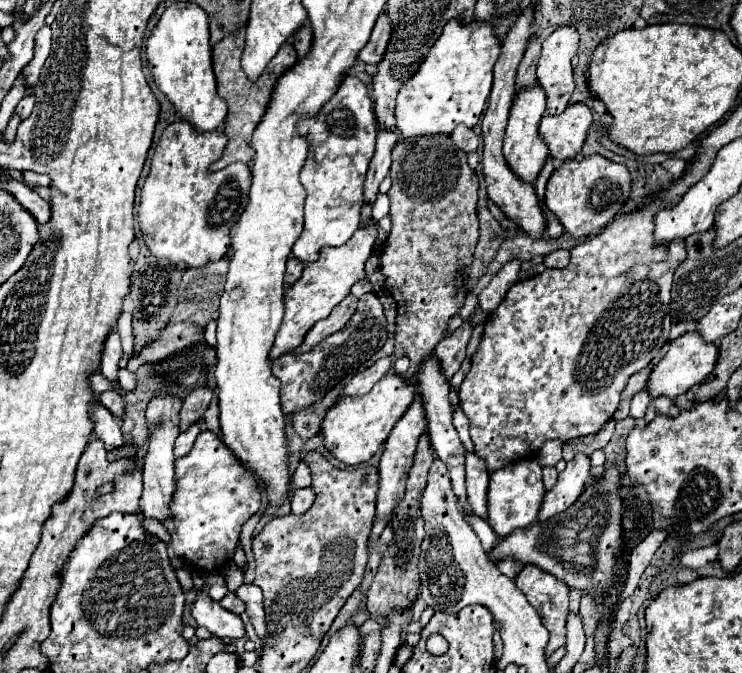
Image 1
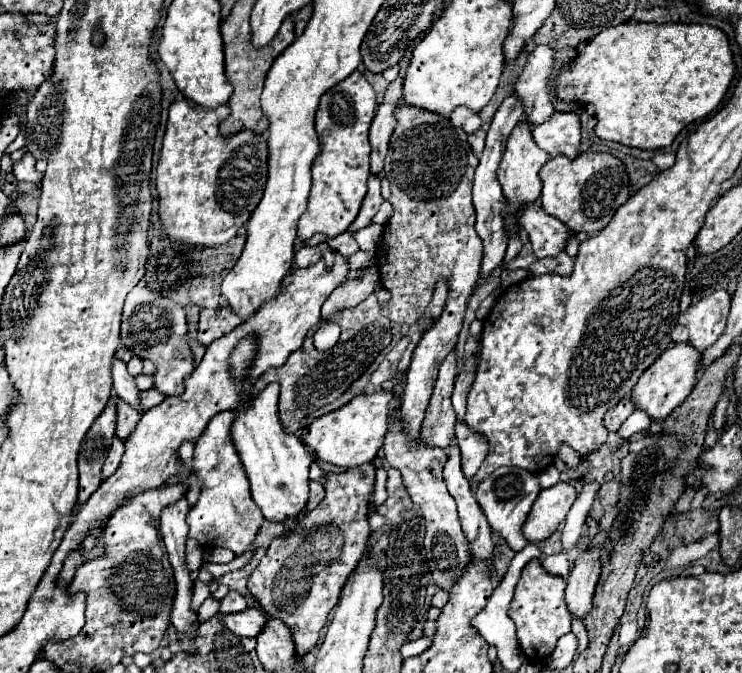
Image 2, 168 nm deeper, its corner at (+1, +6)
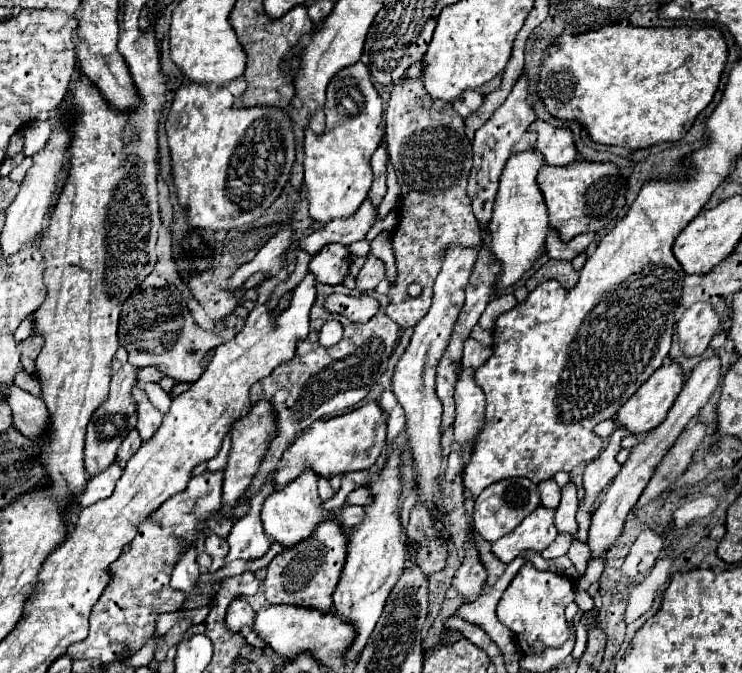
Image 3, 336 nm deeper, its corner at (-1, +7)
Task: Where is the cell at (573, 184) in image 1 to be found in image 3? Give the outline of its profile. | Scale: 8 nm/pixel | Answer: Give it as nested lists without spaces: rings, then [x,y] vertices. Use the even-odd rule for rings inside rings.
[[[573,161],[567,167],[543,165],[537,175],[537,185],[545,197],[549,211],[549,225],[563,241],[571,241],[581,233],[597,233],[605,229],[625,205],[625,185],[627,181],[619,173],[619,167],[613,163],[591,163],[591,161]]]

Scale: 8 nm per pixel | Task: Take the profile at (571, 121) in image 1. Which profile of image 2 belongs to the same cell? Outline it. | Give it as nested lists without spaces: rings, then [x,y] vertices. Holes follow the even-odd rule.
[[[555,112],[547,122],[539,124],[533,128],[533,138],[539,148],[549,152],[549,156],[567,156],[575,158],[579,154],[579,142],[581,142],[581,124],[579,124],[579,114],[575,112]]]

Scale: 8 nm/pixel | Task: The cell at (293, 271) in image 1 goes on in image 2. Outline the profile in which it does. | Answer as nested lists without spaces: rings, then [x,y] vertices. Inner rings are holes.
[[[323,244],[323,246],[303,246],[295,252],[295,266],[297,268],[307,268],[313,266],[319,258],[325,258],[327,262],[331,262],[331,250]]]

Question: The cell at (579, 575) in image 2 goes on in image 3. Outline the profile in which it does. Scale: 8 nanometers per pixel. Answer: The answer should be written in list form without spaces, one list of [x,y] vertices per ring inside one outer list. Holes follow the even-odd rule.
[[[713,355],[709,359],[703,359],[695,369],[693,373],[687,377],[679,397],[675,399],[673,407],[669,409],[665,421],[655,427],[653,431],[645,433],[643,439],[639,439],[639,443],[631,449],[631,455],[627,459],[627,463],[621,467],[621,471],[617,473],[617,477],[613,479],[613,483],[609,485],[609,489],[603,493],[601,497],[601,503],[597,505],[597,511],[593,513],[593,521],[591,521],[591,529],[589,529],[589,541],[587,545],[593,549],[591,551],[591,557],[597,557],[597,555],[603,555],[611,545],[613,541],[621,535],[621,529],[623,529],[623,521],[627,517],[627,513],[635,507],[637,499],[641,497],[643,489],[647,487],[649,479],[653,477],[657,465],[661,463],[661,459],[665,457],[665,453],[673,447],[675,439],[685,431],[687,423],[699,413],[699,409],[707,403],[707,399],[711,397],[711,393],[715,391],[717,383],[719,383],[719,357]]]

